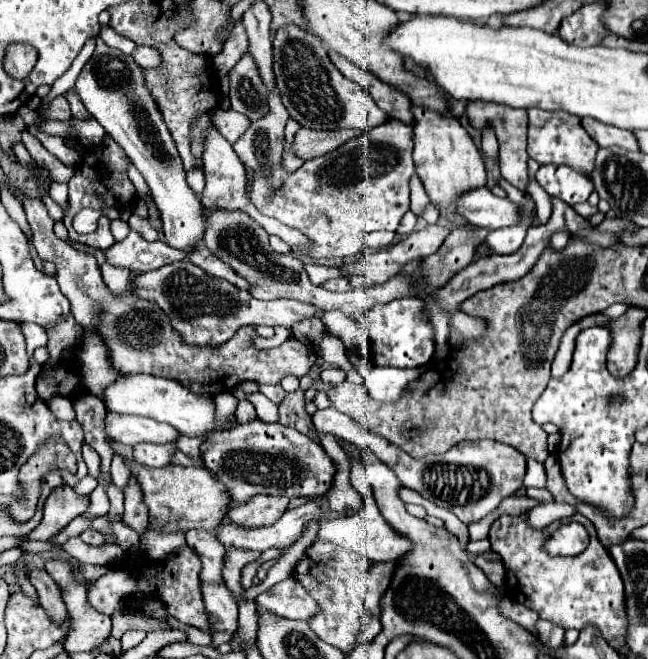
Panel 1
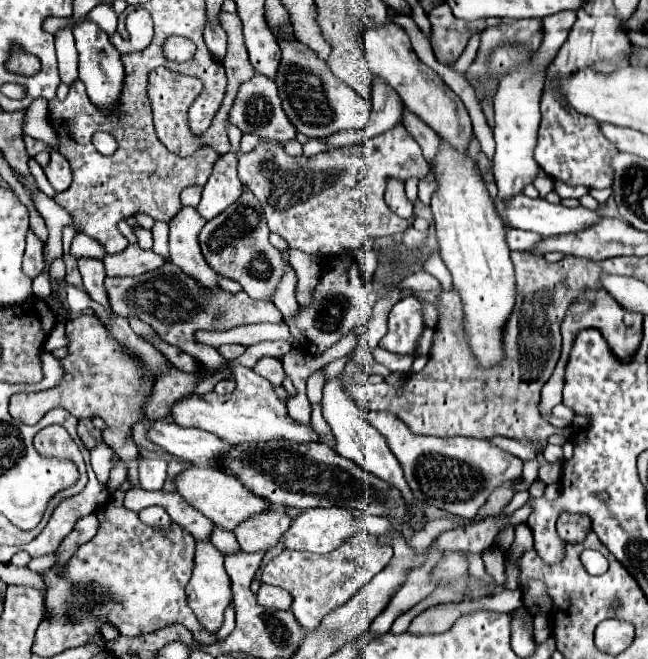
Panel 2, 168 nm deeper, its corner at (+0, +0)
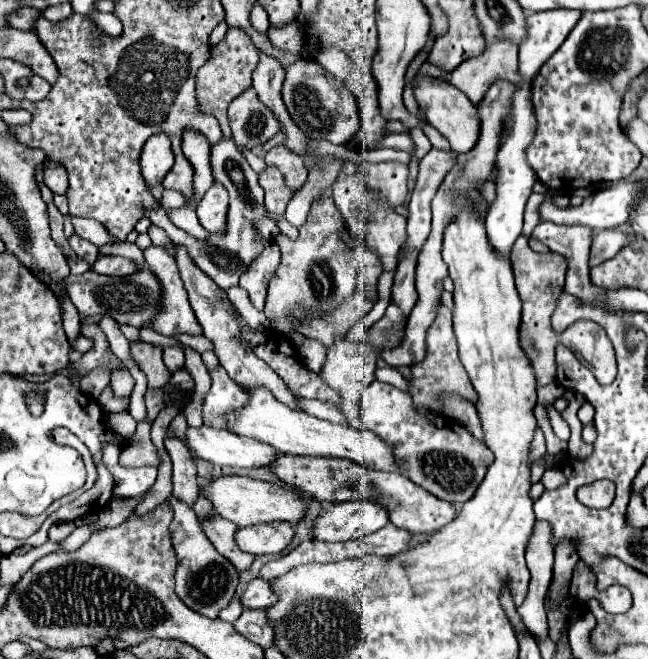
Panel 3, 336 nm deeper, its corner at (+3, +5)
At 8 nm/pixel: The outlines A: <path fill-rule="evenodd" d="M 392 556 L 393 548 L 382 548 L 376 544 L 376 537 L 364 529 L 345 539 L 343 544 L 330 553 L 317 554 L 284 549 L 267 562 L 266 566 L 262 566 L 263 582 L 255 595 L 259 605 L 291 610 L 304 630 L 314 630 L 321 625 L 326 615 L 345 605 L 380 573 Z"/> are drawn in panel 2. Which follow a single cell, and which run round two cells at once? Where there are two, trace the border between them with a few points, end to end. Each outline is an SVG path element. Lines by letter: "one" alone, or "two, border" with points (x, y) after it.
A: two, border (262, 582), (283, 588), (292, 597), (291, 609)

